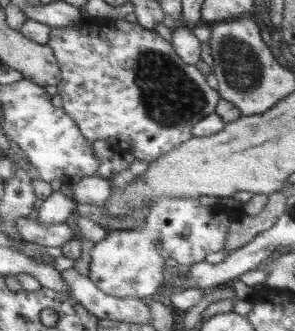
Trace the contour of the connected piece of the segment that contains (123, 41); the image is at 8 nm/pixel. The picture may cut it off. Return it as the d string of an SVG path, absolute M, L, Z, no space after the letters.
M89 18L83 26L72 25L68 27L53 27L50 30L49 40L47 43L52 49L58 65L61 69L60 81L56 84L57 94L62 99L62 109L72 118L72 122L76 123L80 129L82 136L88 142L95 142L98 140L106 140L112 144L112 148L116 154L124 154L129 152L140 160L146 160L149 164L158 160L160 156L174 150L176 146L188 141L192 136L192 129L196 123L199 123L206 115L215 113L216 105L218 104L219 93L208 86L206 77L195 65L190 65L176 53L172 44L166 39L162 38L160 34L149 29L144 29L138 22L127 22L124 18L117 20L100 18Z

